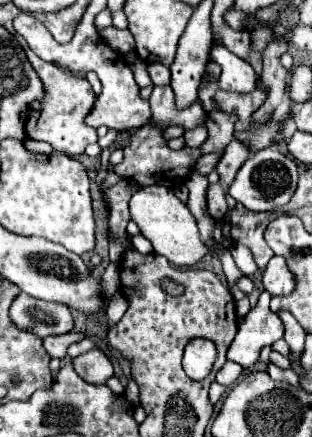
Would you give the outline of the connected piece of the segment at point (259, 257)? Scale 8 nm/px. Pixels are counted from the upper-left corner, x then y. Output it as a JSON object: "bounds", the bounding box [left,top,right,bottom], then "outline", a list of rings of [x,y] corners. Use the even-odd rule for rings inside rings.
{"bounds":[230,205,274,269],"outline":[[[236,205],[236,209],[232,211],[232,231],[230,237],[234,243],[242,243],[246,247],[250,247],[256,265],[260,269],[266,267],[266,263],[270,261],[270,257],[274,255],[272,249],[268,249],[268,245],[264,243],[264,229],[266,229],[266,213],[256,213],[256,211],[248,211],[244,205]]]}

